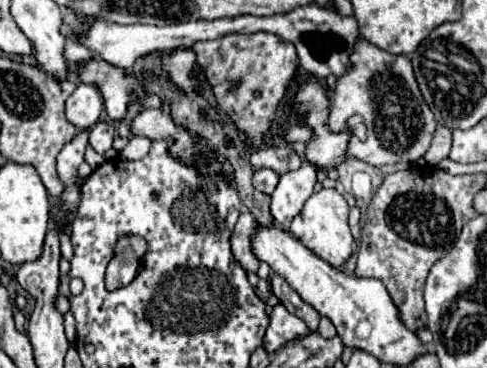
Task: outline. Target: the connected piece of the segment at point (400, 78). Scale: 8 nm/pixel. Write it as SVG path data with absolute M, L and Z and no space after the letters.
M356 39L350 53L350 67L342 77L338 77L330 111L330 129L342 131L346 119L352 115L364 117L368 137L366 141L358 141L354 137L350 141L348 153L376 167L416 161L428 151L432 133L436 129L434 115L424 103L414 79L410 59L406 55L392 55L382 51L366 39Z

